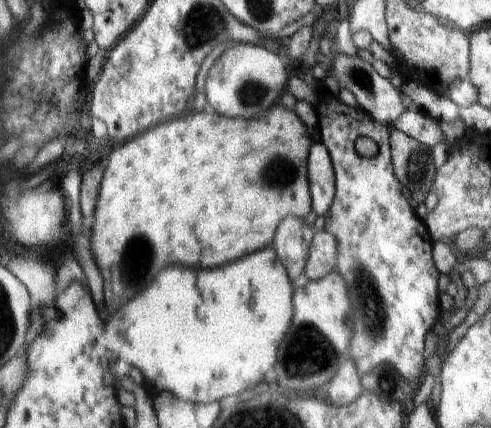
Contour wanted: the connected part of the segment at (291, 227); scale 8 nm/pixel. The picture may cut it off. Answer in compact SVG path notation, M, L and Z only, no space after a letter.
M286 216L273 234L272 250L278 256L278 262L284 266L293 289L306 286L309 279L304 276L304 266L308 258L308 246L314 236L313 226L306 224L306 219Z

